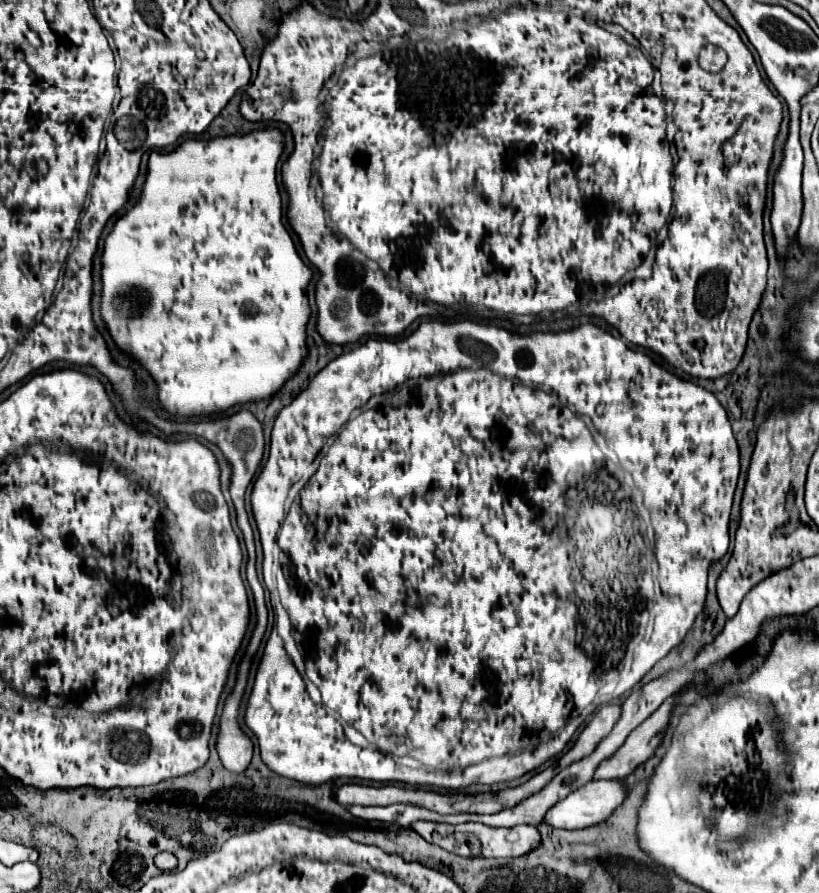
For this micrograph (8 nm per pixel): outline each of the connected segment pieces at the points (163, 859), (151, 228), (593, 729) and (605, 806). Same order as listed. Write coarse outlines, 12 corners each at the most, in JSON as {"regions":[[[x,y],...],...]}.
{"regions":[[[160,852],[156,866],[176,870],[178,860],[172,852]],[[280,128],[150,154],[100,314],[170,414],[274,396],[312,270]],[[620,704],[602,706],[576,744],[560,758],[566,768],[592,754],[612,732]],[[594,780],[546,818],[580,830],[606,822],[628,796],[624,780]]]}

